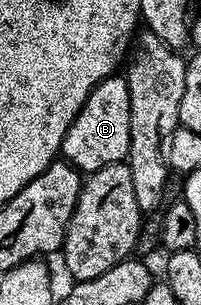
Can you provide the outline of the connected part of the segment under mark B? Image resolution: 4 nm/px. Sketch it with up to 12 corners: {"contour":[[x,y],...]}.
{"contour":[[128,78],[90,91],[60,144],[81,174],[130,147]]}

